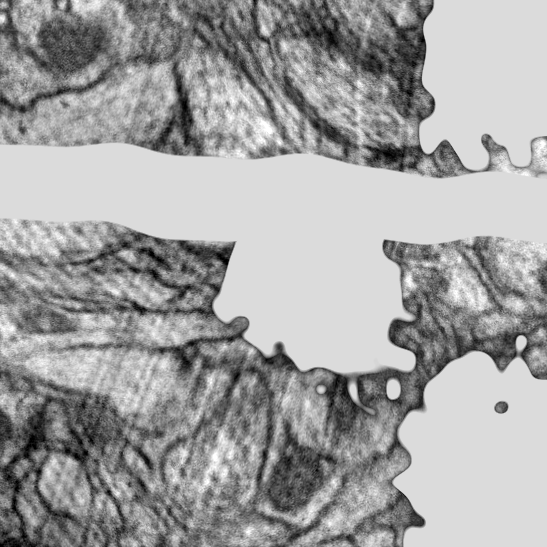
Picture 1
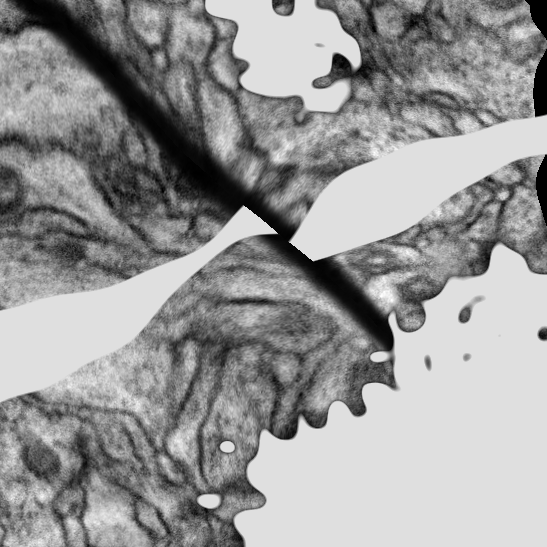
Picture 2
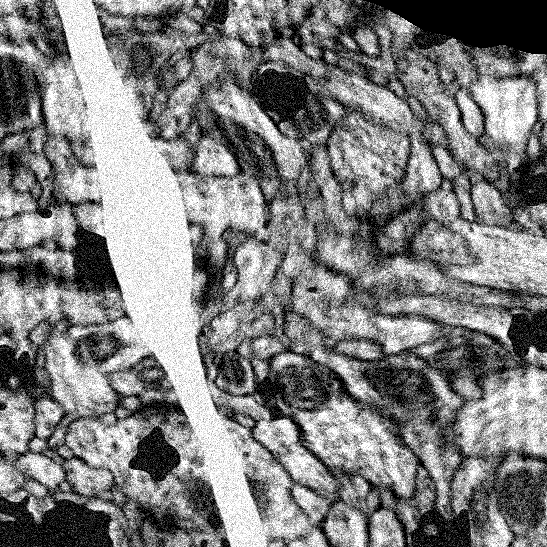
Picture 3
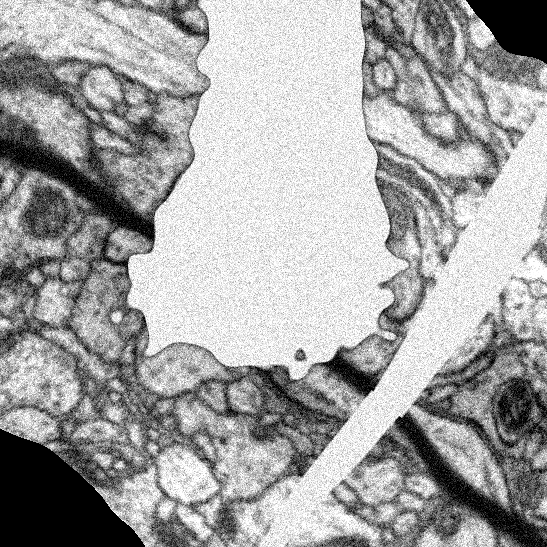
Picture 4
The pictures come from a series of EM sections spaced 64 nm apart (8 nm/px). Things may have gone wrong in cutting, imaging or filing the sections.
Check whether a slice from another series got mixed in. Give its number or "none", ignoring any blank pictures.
4

